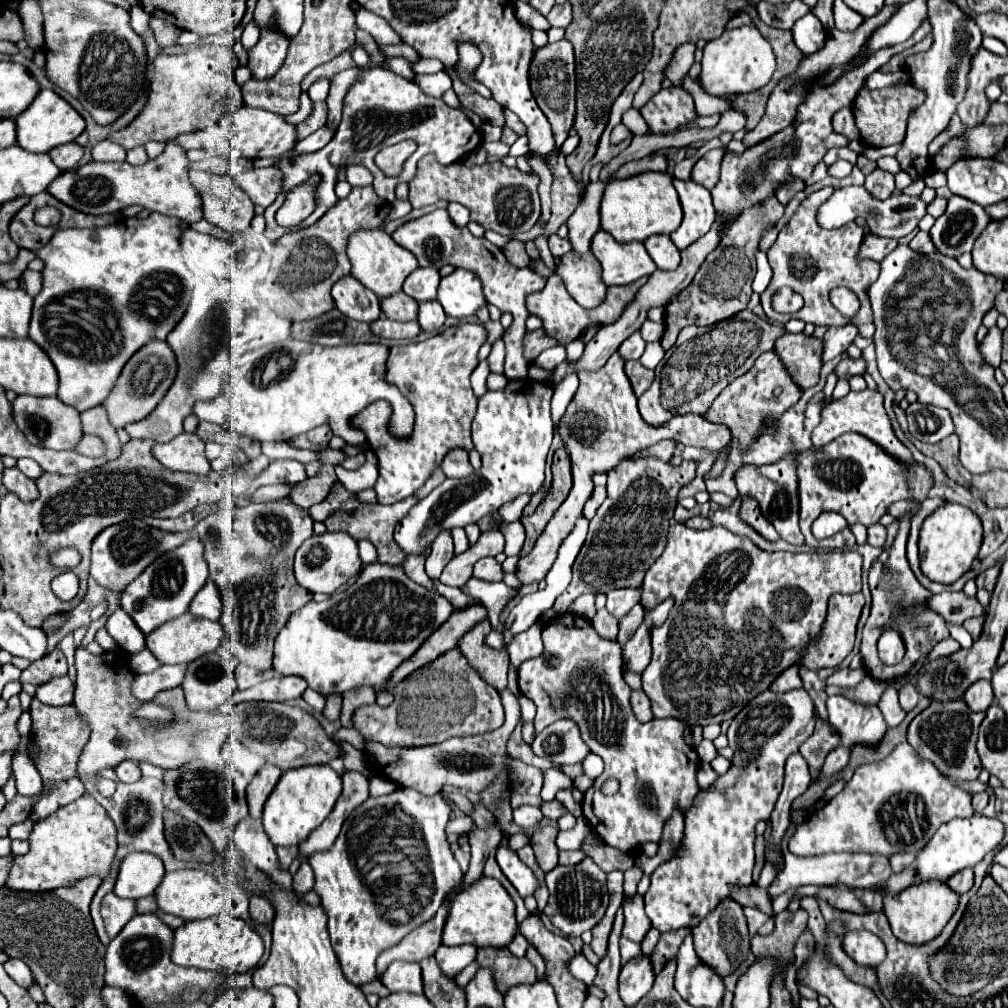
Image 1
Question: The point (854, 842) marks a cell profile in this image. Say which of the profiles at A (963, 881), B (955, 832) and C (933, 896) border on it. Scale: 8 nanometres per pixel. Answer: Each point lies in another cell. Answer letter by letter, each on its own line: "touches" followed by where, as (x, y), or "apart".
A: apart
B: touches (942, 825)
C: apart

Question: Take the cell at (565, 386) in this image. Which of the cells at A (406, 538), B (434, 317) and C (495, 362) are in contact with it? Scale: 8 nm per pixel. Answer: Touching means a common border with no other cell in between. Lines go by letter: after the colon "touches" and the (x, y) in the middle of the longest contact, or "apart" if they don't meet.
A: touches (550, 407)
B: apart
C: apart

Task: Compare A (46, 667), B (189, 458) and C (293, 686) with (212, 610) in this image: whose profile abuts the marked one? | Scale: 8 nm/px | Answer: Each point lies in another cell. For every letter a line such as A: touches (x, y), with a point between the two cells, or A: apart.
A: apart
B: apart
C: apart

